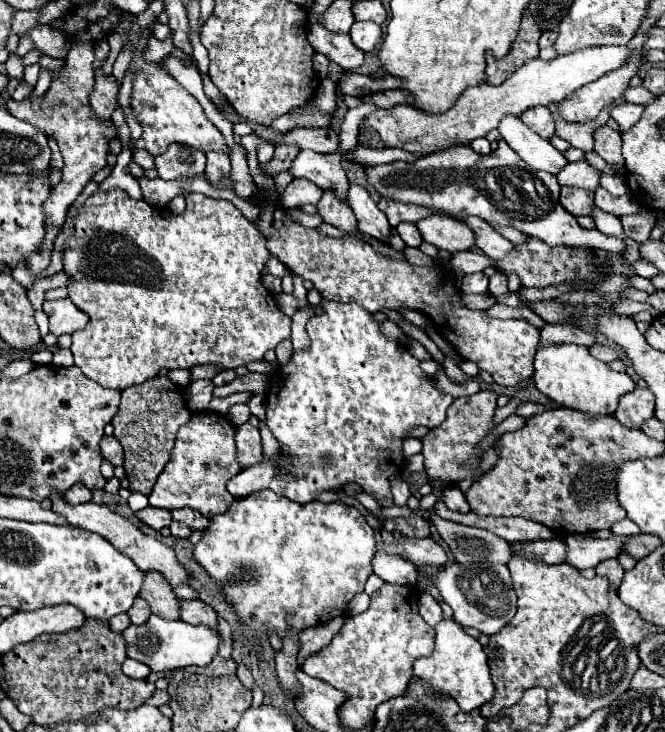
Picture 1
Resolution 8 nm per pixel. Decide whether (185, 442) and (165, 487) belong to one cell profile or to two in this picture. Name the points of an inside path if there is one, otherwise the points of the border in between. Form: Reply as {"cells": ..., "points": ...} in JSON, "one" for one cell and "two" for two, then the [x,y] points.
{"cells":"one","points":[[179,465]]}

